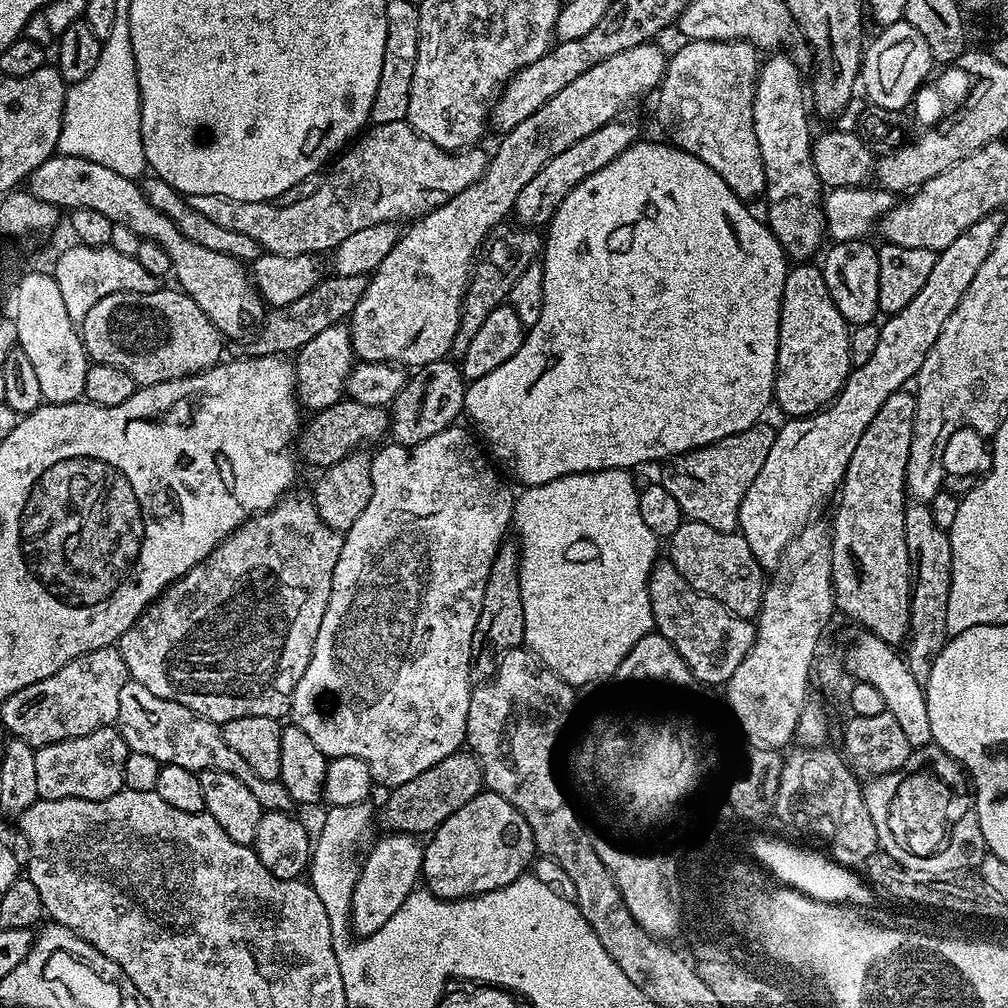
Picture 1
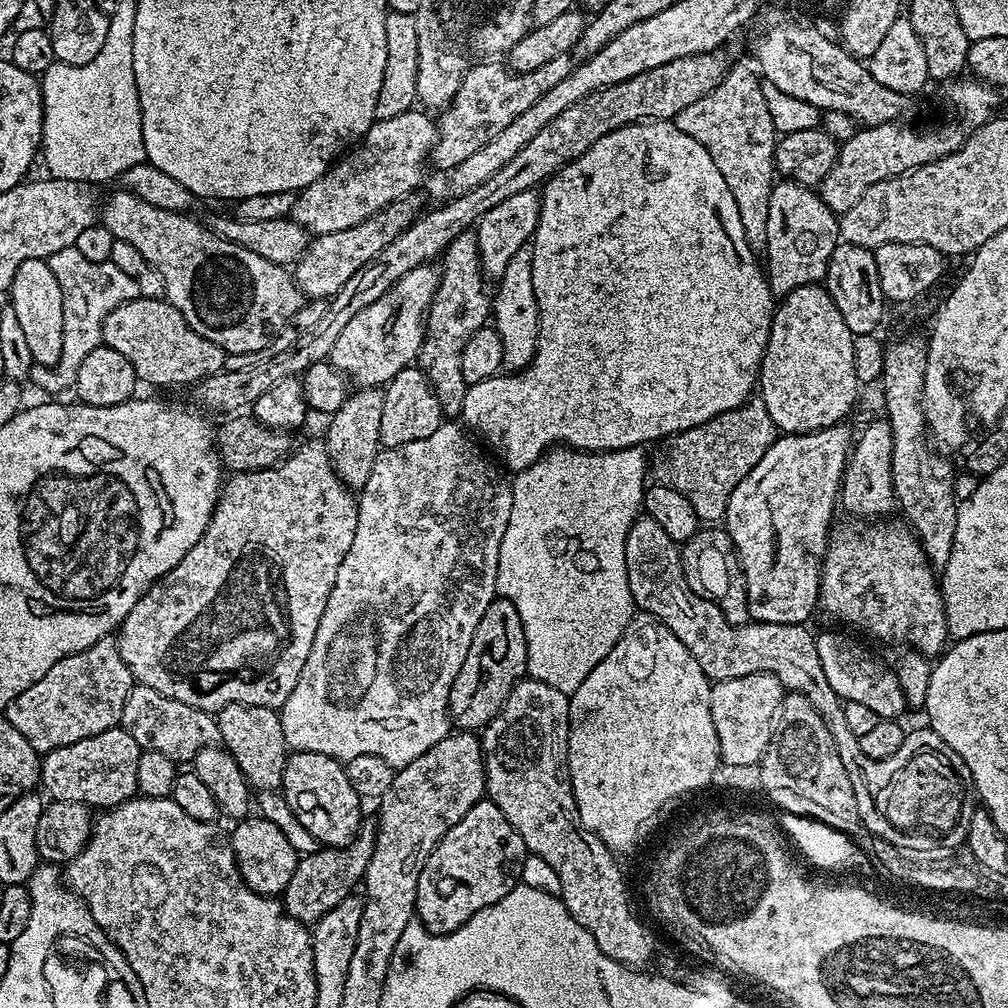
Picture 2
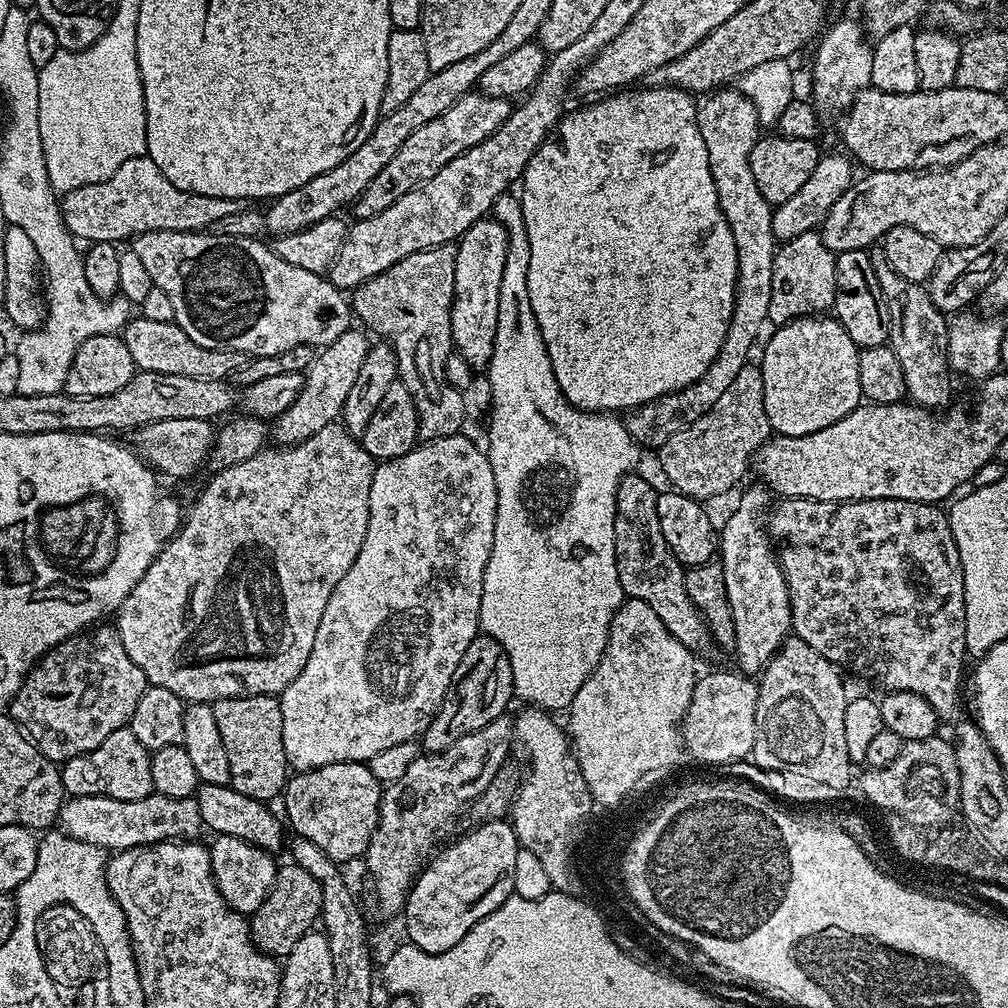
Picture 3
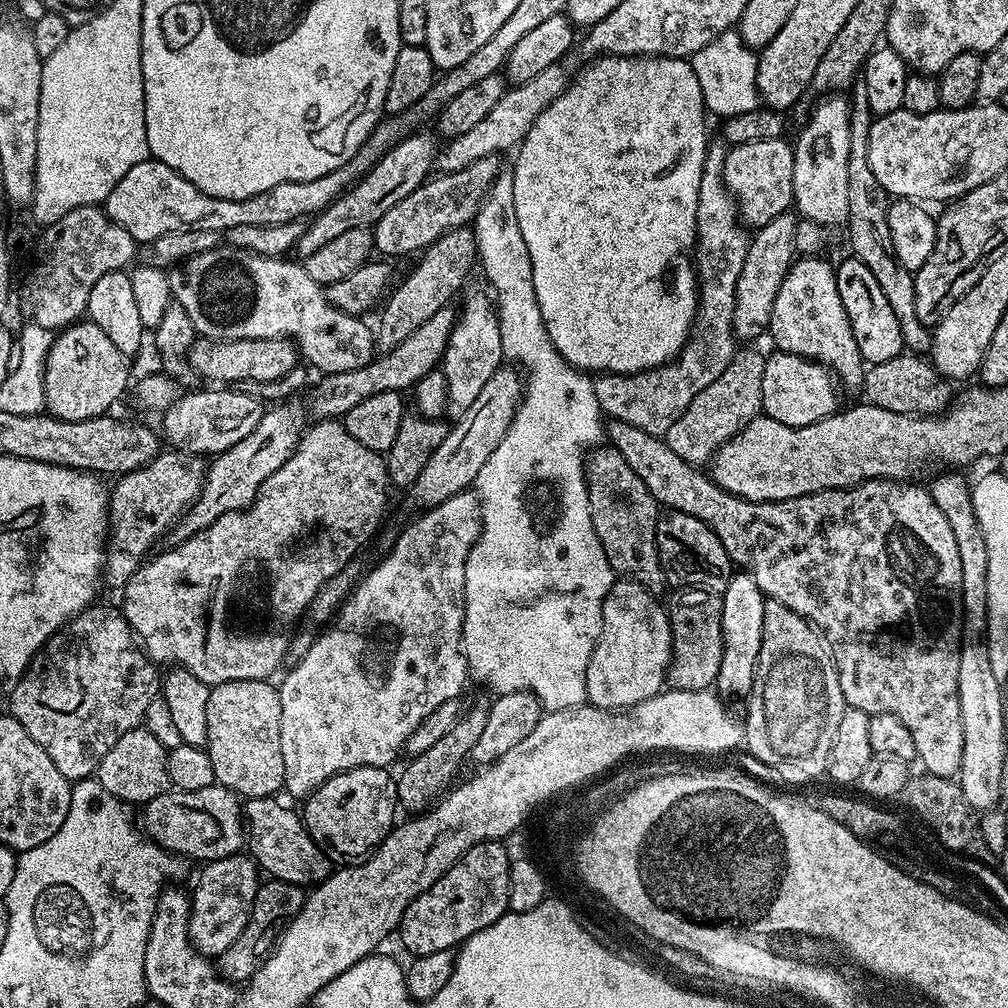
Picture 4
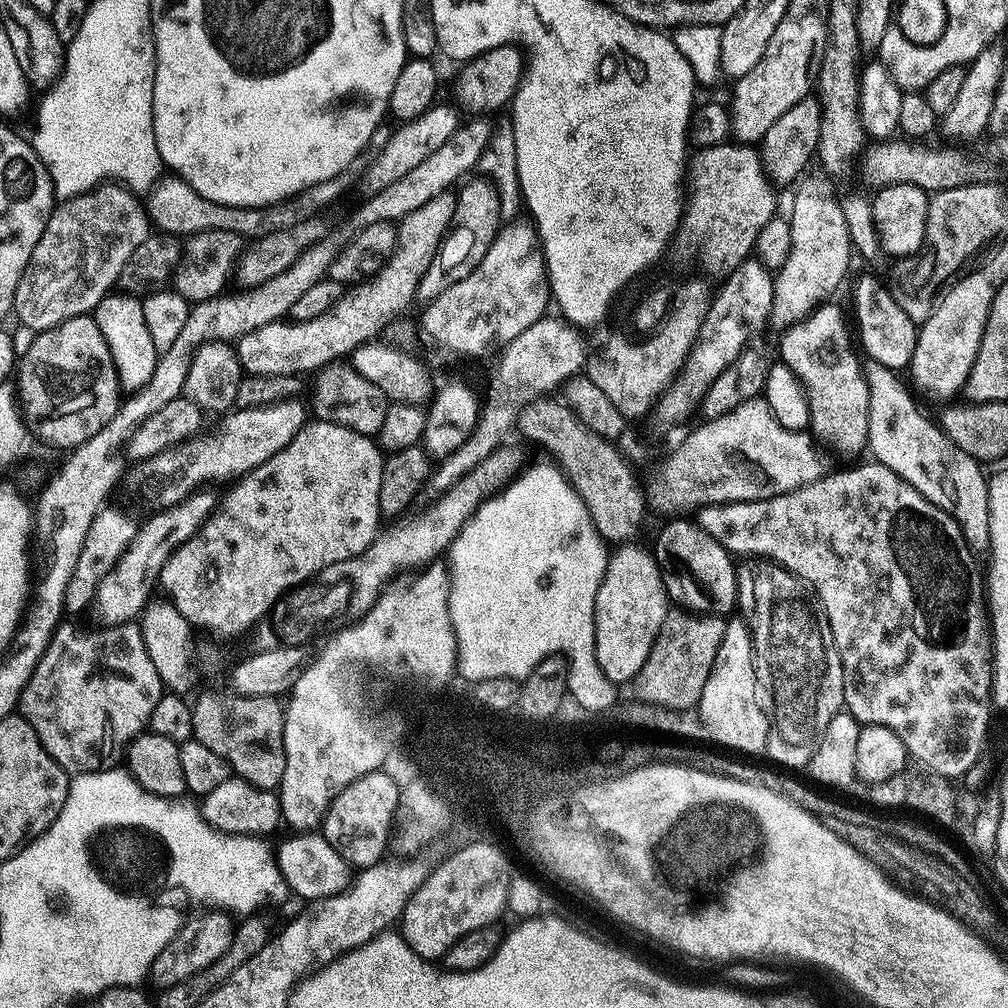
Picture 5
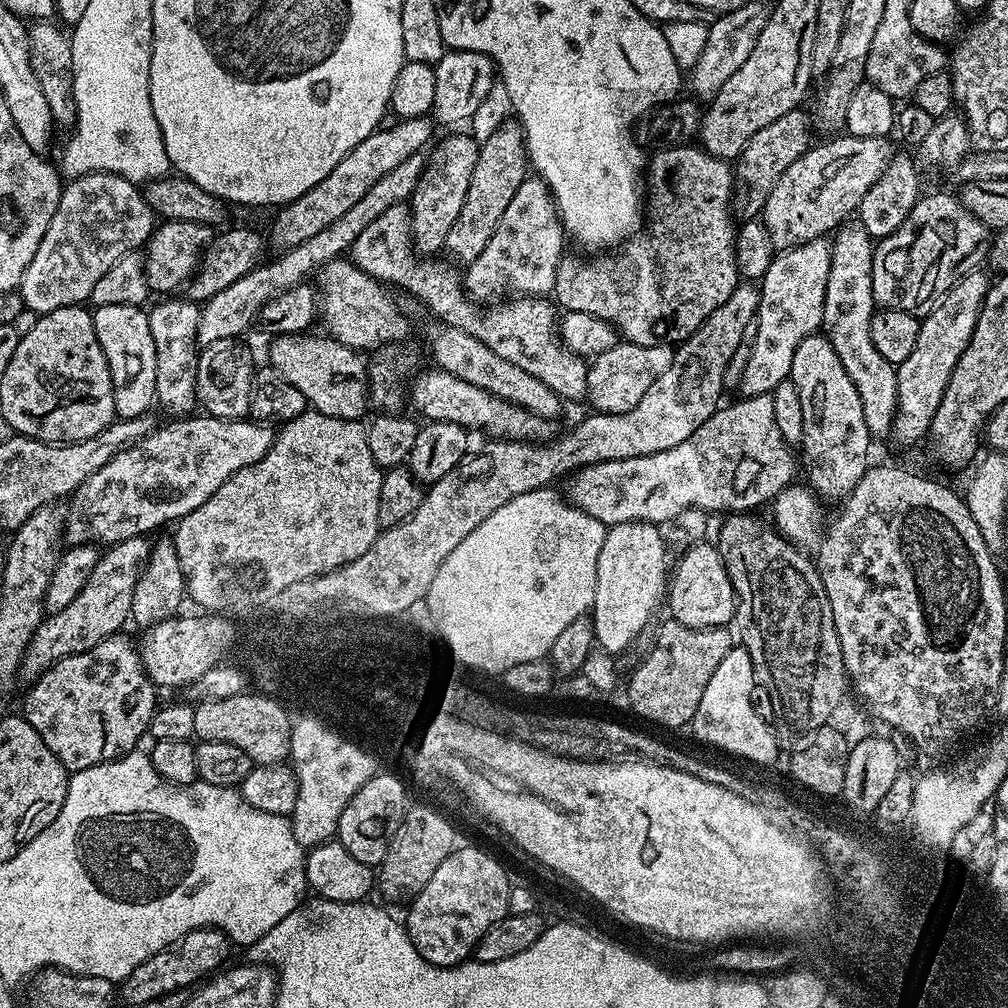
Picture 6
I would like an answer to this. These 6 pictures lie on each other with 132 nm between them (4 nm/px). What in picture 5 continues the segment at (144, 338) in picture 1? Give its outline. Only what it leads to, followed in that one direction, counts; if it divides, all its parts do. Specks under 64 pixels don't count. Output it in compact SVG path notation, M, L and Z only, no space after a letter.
M445 190L426 206L406 214L400 221L396 230L396 249L390 254L385 264L373 272L371 276L359 281L351 290L345 291L344 296L334 307L309 320L291 320L288 318L275 320L273 324L262 326L258 330L250 330L239 340L235 341L234 349L236 357L240 360L241 369L249 376L300 376L304 372L315 373L323 370L329 364L347 357L354 349L363 344L375 341L376 336L391 320L396 320L416 300L418 282L422 282L422 274L430 270L430 262L436 260L436 254L440 251L440 244L444 241L444 235L448 232L448 225L454 218L455 195Z

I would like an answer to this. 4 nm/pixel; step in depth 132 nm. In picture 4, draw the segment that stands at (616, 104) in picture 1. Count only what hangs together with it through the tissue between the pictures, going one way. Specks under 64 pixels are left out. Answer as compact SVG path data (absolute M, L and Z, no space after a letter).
M289 398L283 402L276 402L265 411L262 422L242 442L234 442L230 450L217 452L214 459L207 465L204 473L204 485L196 501L189 506L188 511L176 521L174 527L167 533L169 545L175 546L186 542L194 534L206 530L222 514L242 512L249 508L256 500L258 490L274 470L286 466L286 462L294 454L300 444L300 437L306 431L306 408L299 399Z

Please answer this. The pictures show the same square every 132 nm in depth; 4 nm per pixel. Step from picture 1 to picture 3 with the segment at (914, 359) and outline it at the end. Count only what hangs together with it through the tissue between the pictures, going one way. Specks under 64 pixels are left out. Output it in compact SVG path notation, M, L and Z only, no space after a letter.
M759 487L750 489L741 498L740 505L729 514L724 528L722 524L718 532L718 559L726 582L726 598L730 598L730 614L734 614L734 638L736 639L734 655L736 655L737 664L735 667L749 678L764 671L772 655L779 650L780 645L792 632L792 607L786 578L780 569L780 561L768 535L765 513L763 511L760 513L760 508L769 507L770 492L767 487Z

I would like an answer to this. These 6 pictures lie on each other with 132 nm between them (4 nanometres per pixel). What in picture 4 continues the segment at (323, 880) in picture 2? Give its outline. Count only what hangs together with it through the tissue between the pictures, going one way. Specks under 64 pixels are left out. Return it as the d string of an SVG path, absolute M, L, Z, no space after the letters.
M269 879L267 882L261 883L242 934L238 934L234 946L230 946L230 950L226 950L218 958L220 975L229 982L237 982L236 980L247 982L251 980L252 975L268 959L274 947L274 938L279 937L288 921L293 920L302 910L305 895L306 892L303 887L287 884L281 880Z

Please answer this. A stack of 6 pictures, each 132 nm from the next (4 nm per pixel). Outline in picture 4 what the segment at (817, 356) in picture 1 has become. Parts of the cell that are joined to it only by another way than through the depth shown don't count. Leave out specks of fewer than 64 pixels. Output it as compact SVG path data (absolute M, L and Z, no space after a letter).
M773 351L762 370L762 412L791 428L810 426L837 411L837 381L833 373L815 360L807 360L789 352Z

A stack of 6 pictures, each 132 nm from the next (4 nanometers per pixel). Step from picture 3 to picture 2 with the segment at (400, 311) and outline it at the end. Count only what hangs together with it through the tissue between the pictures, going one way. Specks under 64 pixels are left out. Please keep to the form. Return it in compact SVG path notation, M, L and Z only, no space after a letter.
M475 231L458 234L458 238L448 244L438 264L438 275L440 284L428 308L418 367L426 374L445 417L456 418L460 416L468 389L468 384L462 378L460 355L462 350L466 350L466 342L470 342L476 331L489 323L492 311L493 297L490 288L487 288L489 285L484 272L480 269Z

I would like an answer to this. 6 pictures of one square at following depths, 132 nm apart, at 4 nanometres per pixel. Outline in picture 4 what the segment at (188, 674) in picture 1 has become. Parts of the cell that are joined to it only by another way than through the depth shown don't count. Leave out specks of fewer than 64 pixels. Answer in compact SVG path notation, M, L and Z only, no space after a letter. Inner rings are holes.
M322 420L313 423L300 437L300 444L286 462L286 466L274 470L274 474L270 474L270 478L266 478L266 482L262 482L256 500L249 508L242 512L222 514L222 518L218 518L218 522L206 526L206 530L194 534L186 542L169 547L167 549L169 552L145 559L136 573L126 581L122 587L122 594L124 594L122 611L126 622L132 627L132 632L136 635L136 639L140 641L140 647L152 659L153 664L157 666L168 664L167 666L188 668L190 674L194 674L194 678L198 678L210 686L222 682L272 678L272 675L279 670L284 656L286 660L290 652L290 641L294 632L288 627L300 615L303 617L307 613L312 599L318 594L320 587L330 578L334 578L334 574L338 574L338 570L342 570L347 564L353 563L357 559L356 551L375 534L376 527L379 526L380 519L384 516L384 507L388 504L388 488L390 489L388 466L381 453L366 450L366 446L362 446L362 442L358 442L358 438L354 438L354 434L350 434L344 429L340 420ZM267 616L268 628L228 628L228 620L264 620Z

